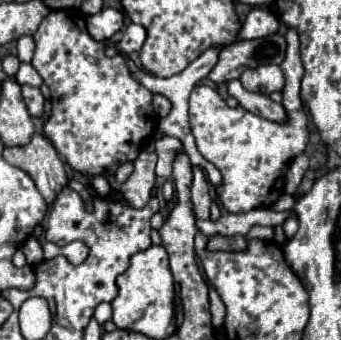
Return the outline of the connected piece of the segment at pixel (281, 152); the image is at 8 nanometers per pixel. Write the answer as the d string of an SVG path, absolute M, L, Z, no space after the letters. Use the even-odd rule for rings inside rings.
M289 28L285 38L287 56L281 64L285 74L283 106L289 116L285 124L275 124L261 116L251 116L251 112L241 106L229 108L225 100L205 84L197 84L189 96L189 124L195 136L197 150L223 174L223 186L217 188L219 202L227 212L233 214L249 212L253 208L269 208L283 194L285 172L289 168L289 162L307 146L307 116L299 96L303 80L299 34L295 28Z

